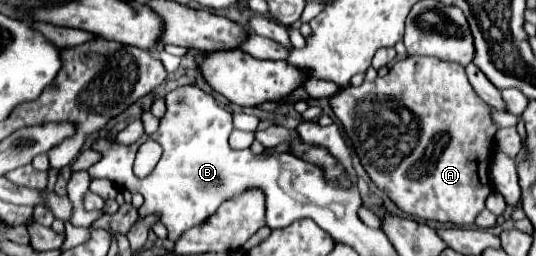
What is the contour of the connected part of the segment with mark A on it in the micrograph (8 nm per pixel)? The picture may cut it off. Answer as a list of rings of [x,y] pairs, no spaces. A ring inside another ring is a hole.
[[[407,57],[407,59],[401,59],[395,65],[391,65],[389,73],[385,77],[377,77],[375,81],[363,81],[359,87],[347,85],[347,87],[339,89],[339,93],[329,97],[329,105],[333,107],[337,119],[343,123],[347,135],[351,135],[353,147],[355,147],[355,151],[357,151],[363,167],[365,167],[365,171],[369,173],[371,181],[381,191],[385,191],[389,195],[389,199],[403,213],[407,213],[411,217],[425,219],[425,221],[439,221],[439,223],[451,223],[451,225],[457,225],[457,227],[471,227],[475,217],[485,209],[485,199],[491,193],[491,181],[489,181],[489,175],[485,171],[485,163],[491,159],[493,137],[495,137],[499,127],[491,119],[491,107],[469,85],[467,75],[465,75],[465,67],[455,65],[451,61],[441,61],[441,59],[435,59],[435,57]]]

